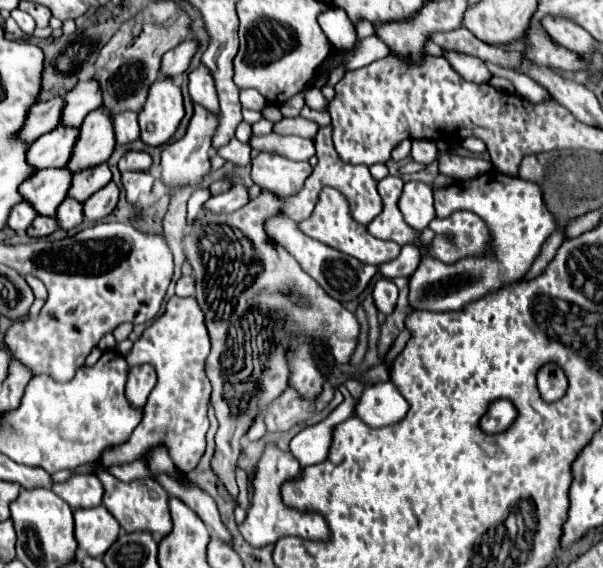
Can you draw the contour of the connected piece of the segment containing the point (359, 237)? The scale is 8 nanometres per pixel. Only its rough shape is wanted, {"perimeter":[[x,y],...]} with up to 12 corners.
{"perimeter":[[323,188],[307,236],[363,264],[397,258],[397,242],[369,236],[347,200]]}

